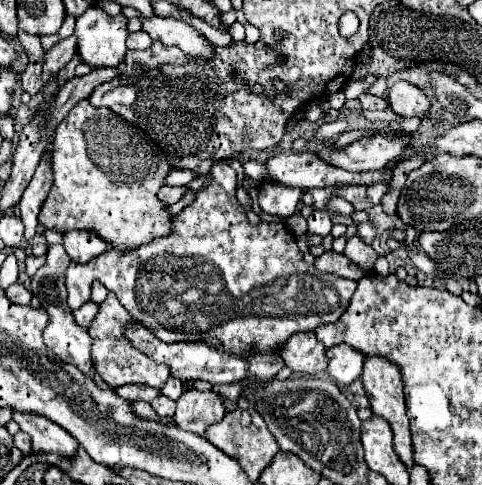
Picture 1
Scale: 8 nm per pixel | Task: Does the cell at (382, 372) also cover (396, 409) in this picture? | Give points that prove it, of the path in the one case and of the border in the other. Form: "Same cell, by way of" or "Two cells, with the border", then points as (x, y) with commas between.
Same cell, by way of (382, 390)

